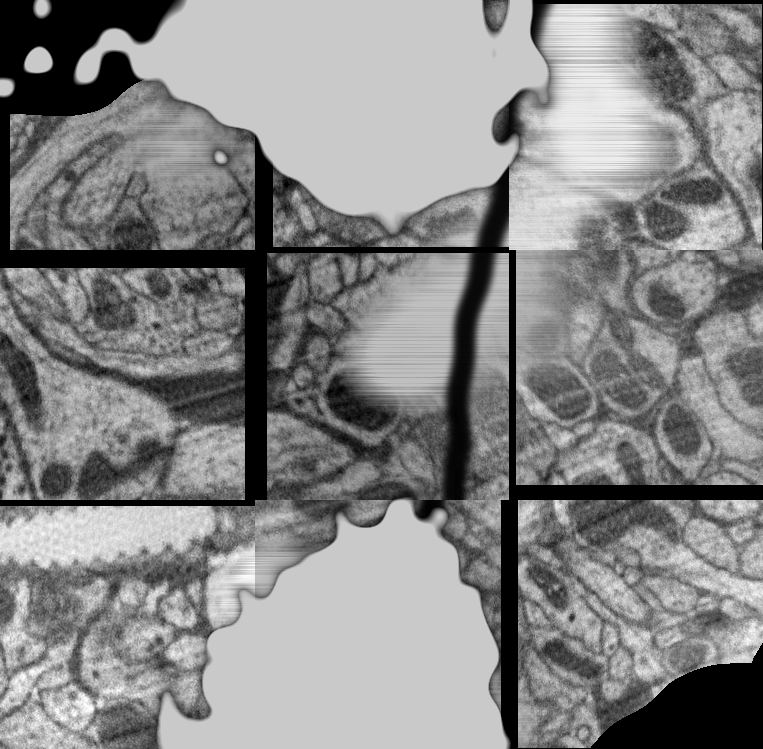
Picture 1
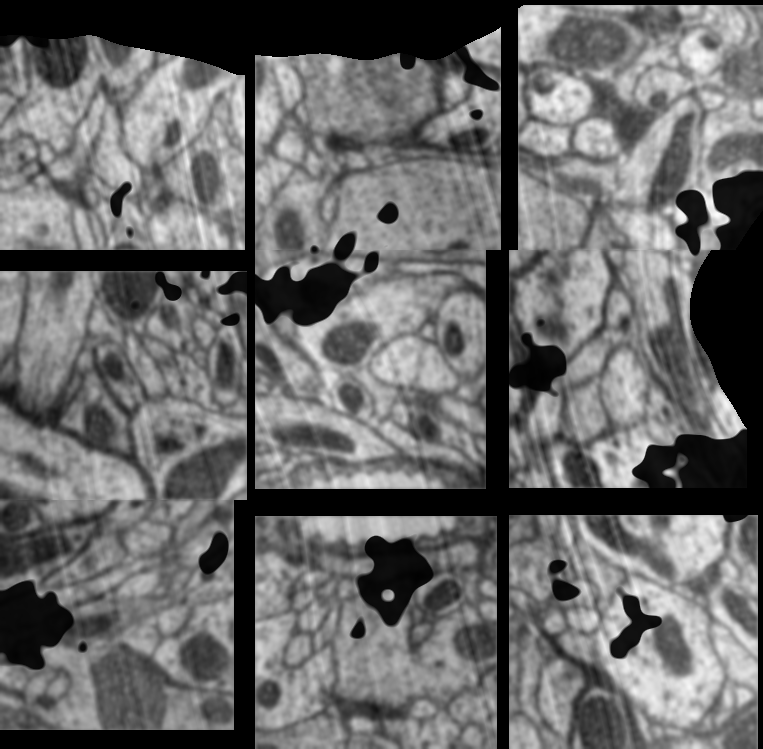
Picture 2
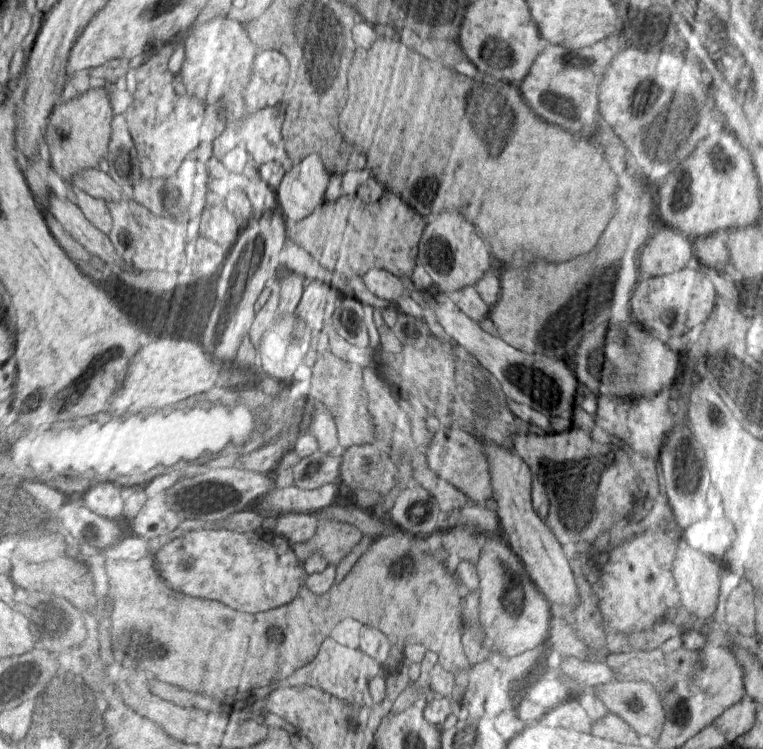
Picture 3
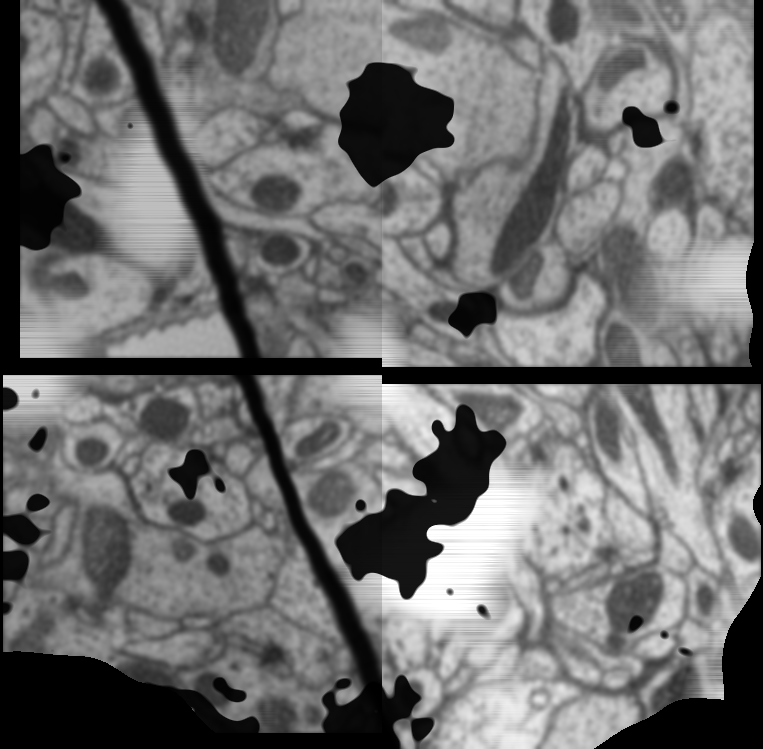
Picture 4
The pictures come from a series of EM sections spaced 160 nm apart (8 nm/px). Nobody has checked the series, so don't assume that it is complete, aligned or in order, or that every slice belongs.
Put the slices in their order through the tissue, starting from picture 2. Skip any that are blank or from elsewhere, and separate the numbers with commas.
2, 4, 3, 1

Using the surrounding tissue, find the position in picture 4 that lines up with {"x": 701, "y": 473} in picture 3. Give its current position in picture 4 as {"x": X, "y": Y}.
{"x": 615, "y": 417}

